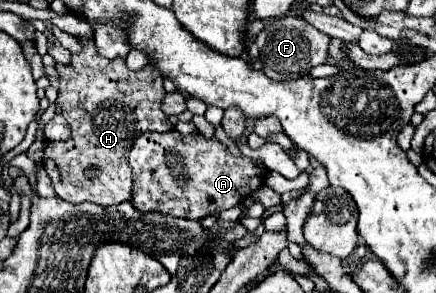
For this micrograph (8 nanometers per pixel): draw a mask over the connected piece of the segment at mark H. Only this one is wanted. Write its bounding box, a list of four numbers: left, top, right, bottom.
[44,38,172,206]

